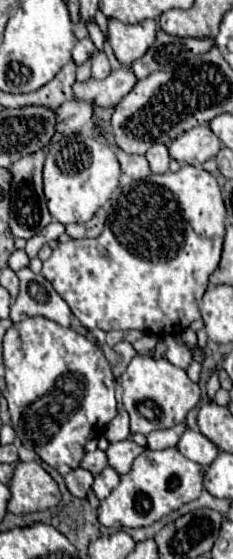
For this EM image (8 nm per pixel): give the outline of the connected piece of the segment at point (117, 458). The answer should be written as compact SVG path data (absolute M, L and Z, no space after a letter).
M132 439L118 441L118 443L110 443L110 447L108 447L108 451L106 451L106 455L108 455L108 465L110 465L112 469L116 469L120 475L124 475L124 473L130 471L134 459L136 459L140 453L144 453L144 451L146 451L146 449L140 447L140 445L136 445Z

